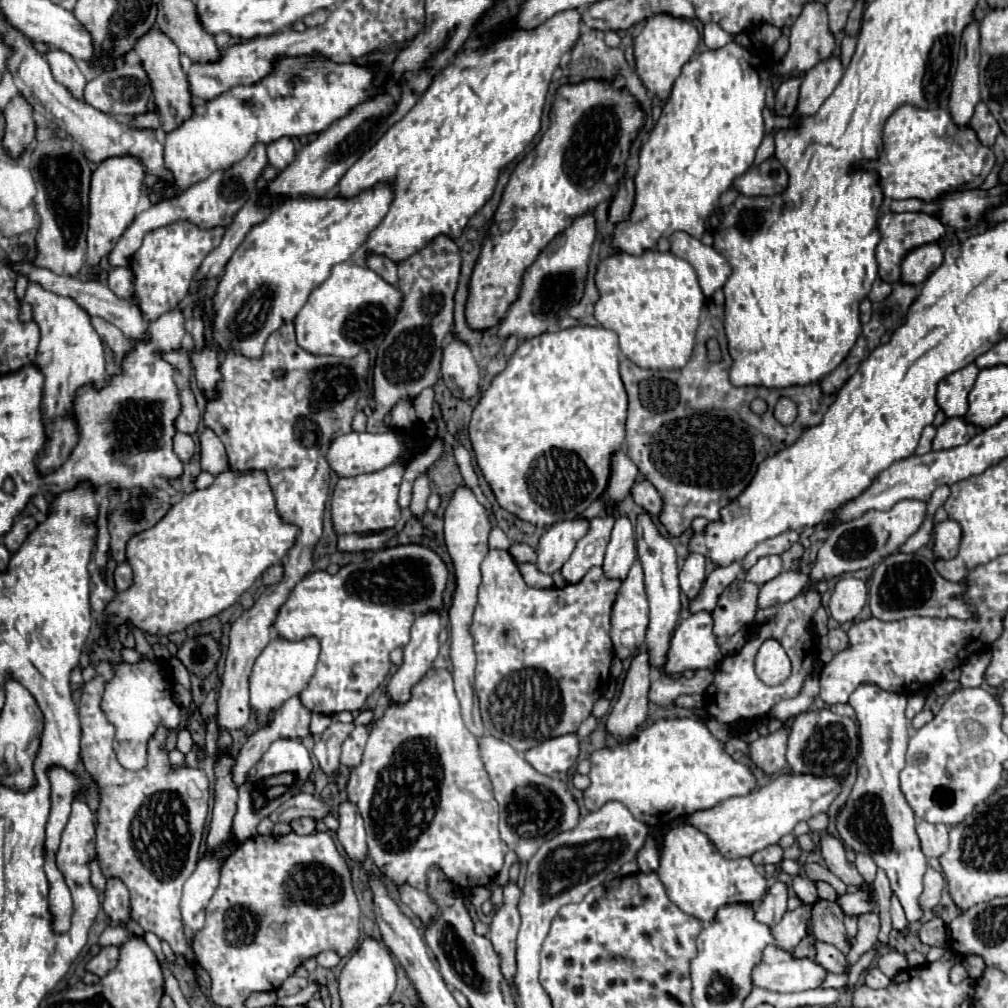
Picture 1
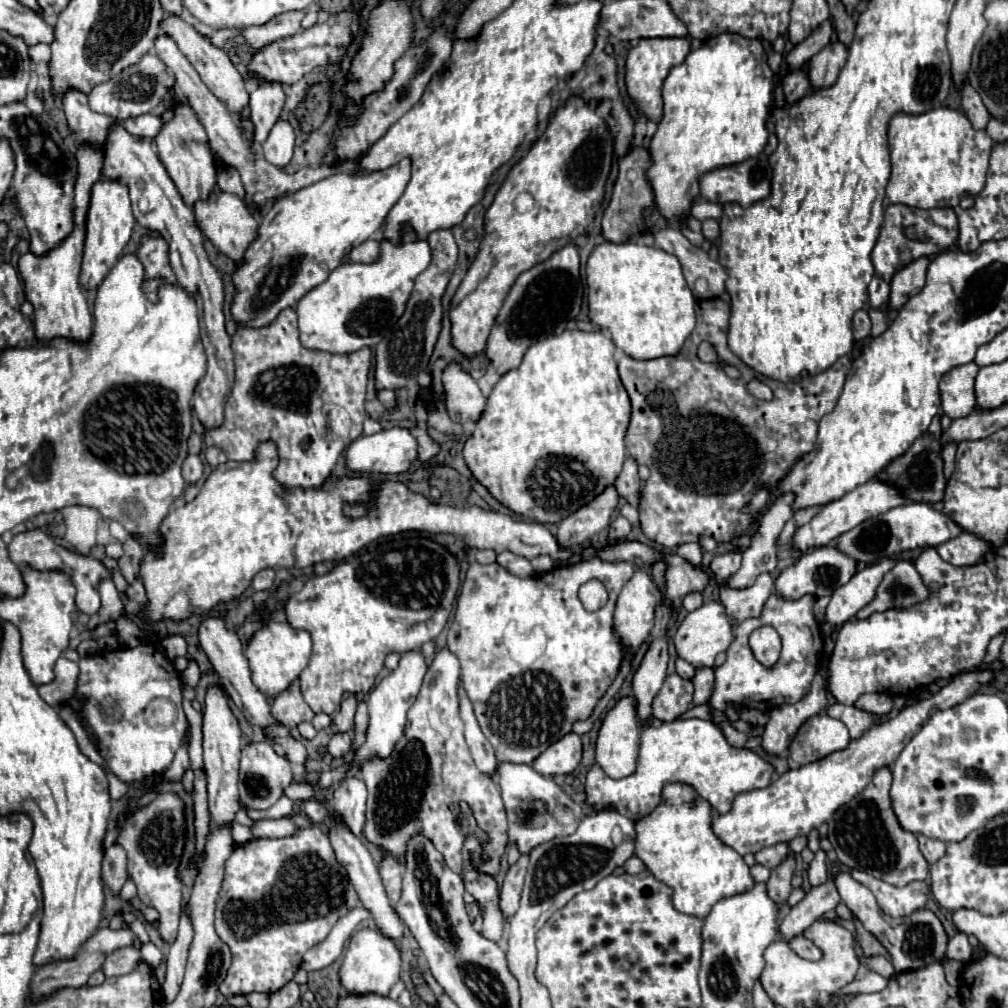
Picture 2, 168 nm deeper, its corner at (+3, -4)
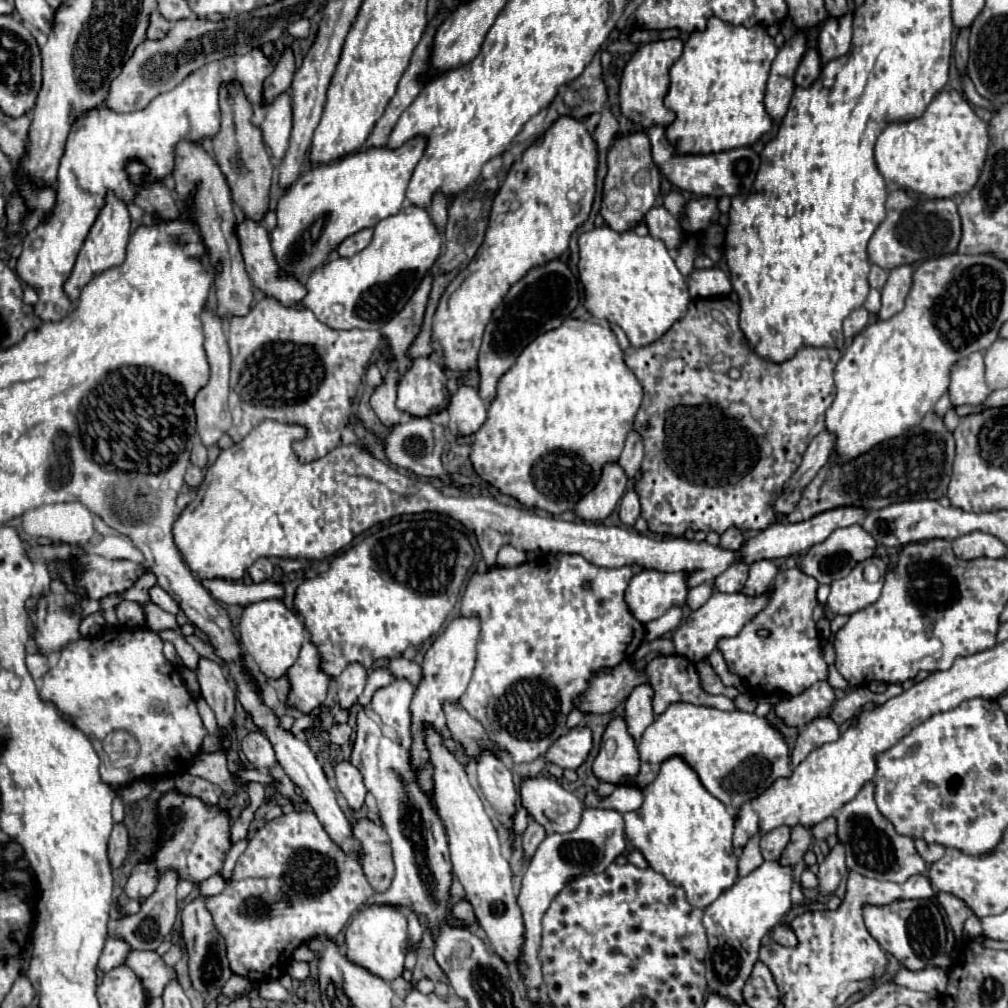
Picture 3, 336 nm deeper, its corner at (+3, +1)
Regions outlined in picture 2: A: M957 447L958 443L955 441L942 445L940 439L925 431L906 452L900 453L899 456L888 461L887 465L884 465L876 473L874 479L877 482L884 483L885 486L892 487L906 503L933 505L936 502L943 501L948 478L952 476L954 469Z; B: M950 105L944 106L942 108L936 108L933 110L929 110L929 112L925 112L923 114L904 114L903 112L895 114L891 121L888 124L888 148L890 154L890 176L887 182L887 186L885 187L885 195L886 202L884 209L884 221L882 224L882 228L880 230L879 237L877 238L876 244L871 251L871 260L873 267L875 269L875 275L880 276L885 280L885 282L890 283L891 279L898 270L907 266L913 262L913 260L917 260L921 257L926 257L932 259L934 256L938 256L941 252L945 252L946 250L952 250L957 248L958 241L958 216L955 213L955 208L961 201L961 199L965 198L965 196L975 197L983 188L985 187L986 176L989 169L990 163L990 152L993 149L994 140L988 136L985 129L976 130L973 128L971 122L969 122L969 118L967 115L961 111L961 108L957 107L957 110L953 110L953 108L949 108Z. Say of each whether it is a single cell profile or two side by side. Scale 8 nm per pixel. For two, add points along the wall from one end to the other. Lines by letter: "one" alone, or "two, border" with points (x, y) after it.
A: two, border (944, 445), (941, 457), (943, 472), (947, 479)
B: two, border (887, 204), (902, 203), (923, 209), (930, 207), (952, 208)

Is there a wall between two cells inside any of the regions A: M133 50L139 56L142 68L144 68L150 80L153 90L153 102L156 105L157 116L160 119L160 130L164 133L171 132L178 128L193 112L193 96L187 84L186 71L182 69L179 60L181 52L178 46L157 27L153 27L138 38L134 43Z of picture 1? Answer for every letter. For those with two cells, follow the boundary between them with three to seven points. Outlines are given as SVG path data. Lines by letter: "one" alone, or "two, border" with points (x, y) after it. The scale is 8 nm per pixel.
A: one

